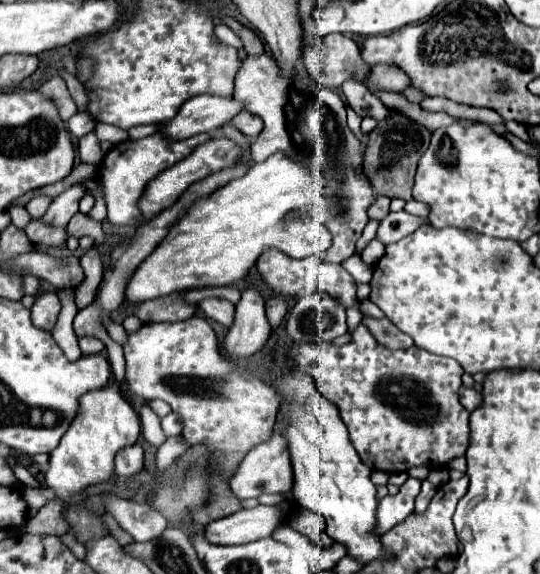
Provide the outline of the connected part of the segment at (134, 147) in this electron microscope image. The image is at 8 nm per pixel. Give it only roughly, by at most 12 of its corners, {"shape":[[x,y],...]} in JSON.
{"shape":[[161,133],[115,145],[99,167],[107,219],[133,225],[163,169],[211,139]]}

